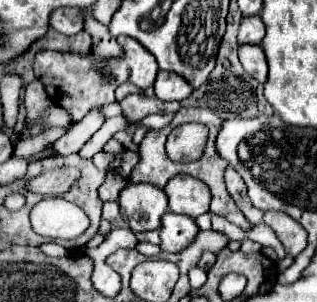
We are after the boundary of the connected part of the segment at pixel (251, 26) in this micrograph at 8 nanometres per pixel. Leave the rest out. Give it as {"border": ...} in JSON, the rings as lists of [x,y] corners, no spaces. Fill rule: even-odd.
{"border":[[[246,16],[242,18],[240,30],[238,30],[238,42],[240,44],[260,44],[264,38],[264,22],[260,16]]]}

